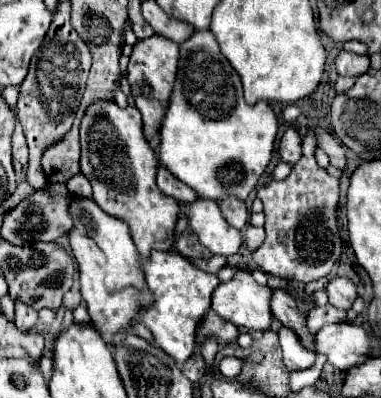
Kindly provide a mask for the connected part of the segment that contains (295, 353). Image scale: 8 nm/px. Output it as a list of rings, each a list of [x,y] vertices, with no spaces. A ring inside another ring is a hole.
[[[282,326],[278,334],[280,334],[284,368],[288,372],[306,370],[306,368],[310,368],[316,362],[316,354],[312,354],[310,350],[304,350],[304,346],[300,346],[300,338],[296,338],[296,334],[292,334],[292,330]]]

